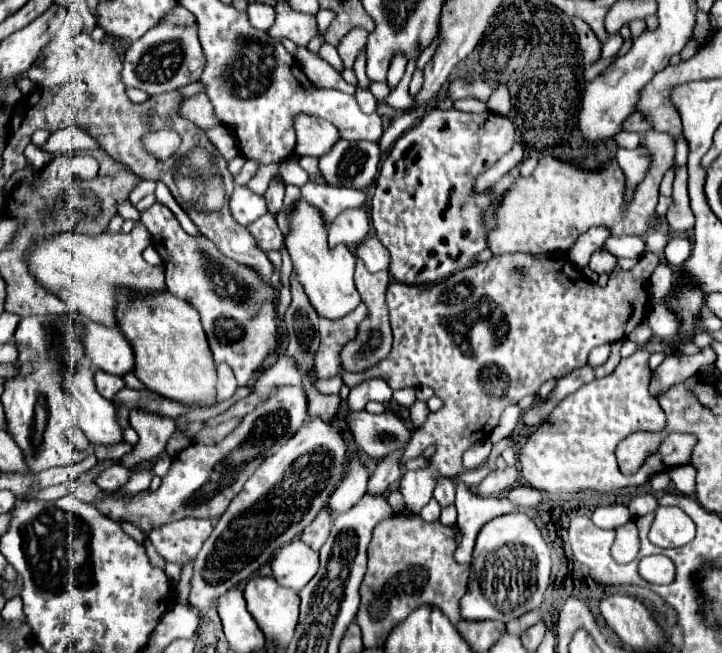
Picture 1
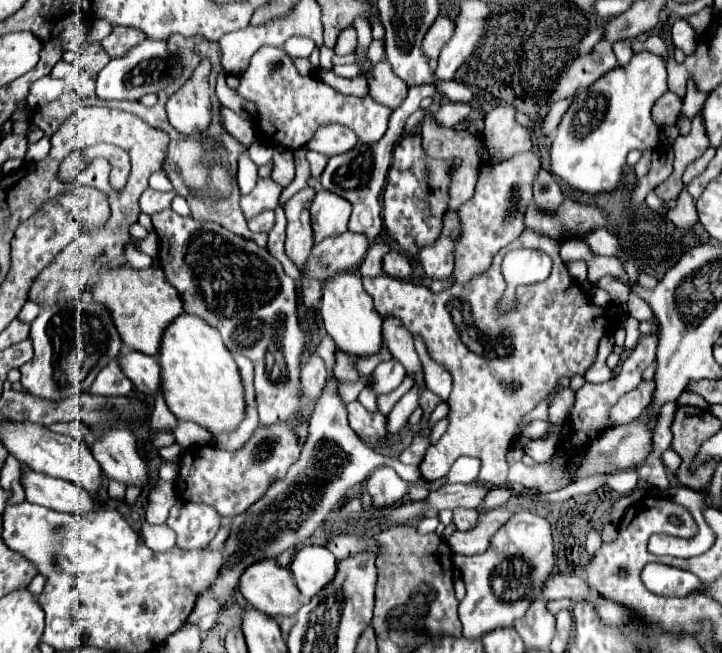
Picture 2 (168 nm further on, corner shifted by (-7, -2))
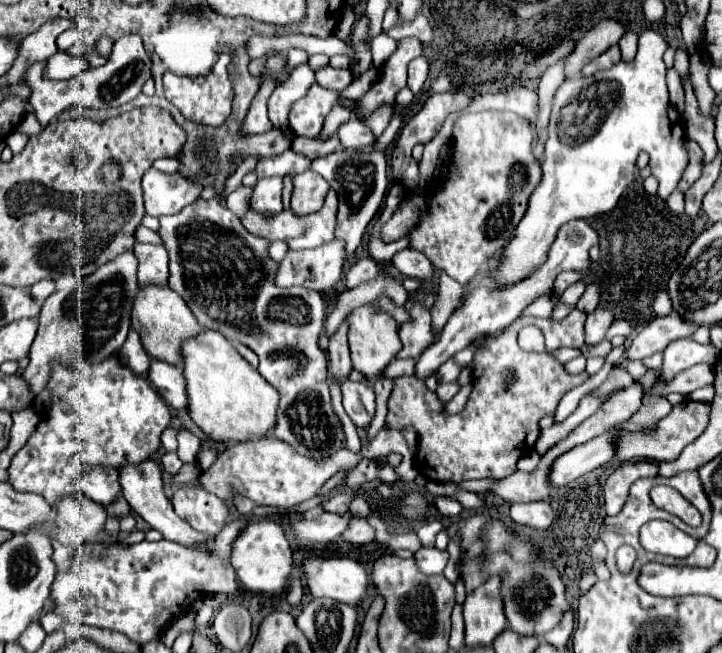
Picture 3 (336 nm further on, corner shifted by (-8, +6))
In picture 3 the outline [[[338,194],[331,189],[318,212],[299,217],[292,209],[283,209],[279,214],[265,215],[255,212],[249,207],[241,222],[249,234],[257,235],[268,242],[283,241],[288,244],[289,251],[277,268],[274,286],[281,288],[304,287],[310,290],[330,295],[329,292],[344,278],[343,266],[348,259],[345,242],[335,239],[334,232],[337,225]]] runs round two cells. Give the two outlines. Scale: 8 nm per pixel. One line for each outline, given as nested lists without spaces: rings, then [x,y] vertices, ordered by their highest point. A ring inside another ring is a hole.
[[[331,189],[320,207],[318,212],[299,217],[292,209],[283,209],[279,214],[265,215],[255,212],[253,207],[249,207],[246,214],[243,215],[241,222],[246,227],[249,234],[257,235],[268,242],[283,241],[288,244],[289,251],[316,248],[327,244],[335,239],[334,232],[337,225],[338,194]]]
[[[333,239],[316,248],[288,251],[275,273],[274,286],[281,288],[304,287],[330,295],[330,290],[338,284],[338,280],[341,284],[344,278],[343,266],[347,259],[345,242],[338,239]]]

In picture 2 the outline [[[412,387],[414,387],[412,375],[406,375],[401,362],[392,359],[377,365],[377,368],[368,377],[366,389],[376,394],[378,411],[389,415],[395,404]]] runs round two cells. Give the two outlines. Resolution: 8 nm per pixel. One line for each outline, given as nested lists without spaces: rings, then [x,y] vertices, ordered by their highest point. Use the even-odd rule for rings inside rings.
[[[397,359],[381,362],[368,377],[366,389],[374,392],[376,397],[386,395],[396,390],[405,376],[406,370]]]
[[[406,375],[403,379],[403,383],[401,383],[396,390],[393,390],[393,392],[389,394],[377,397],[378,411],[381,412],[381,414],[389,415],[389,412],[393,410],[395,404],[397,404],[412,387],[414,387],[412,375]]]

